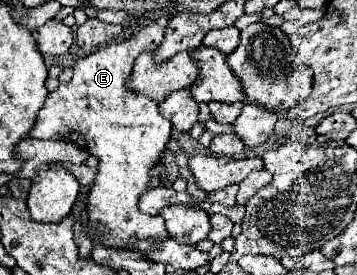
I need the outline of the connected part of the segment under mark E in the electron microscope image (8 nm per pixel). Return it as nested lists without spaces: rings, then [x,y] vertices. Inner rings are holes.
[[[166,16],[154,18],[130,40],[98,48],[86,58],[78,58],[72,82],[62,84],[48,94],[46,104],[40,108],[36,124],[28,134],[30,138],[42,140],[76,142],[100,158],[98,174],[88,196],[88,218],[92,220],[90,224],[100,222],[110,230],[108,236],[100,238],[106,246],[134,248],[132,236],[140,240],[168,236],[160,216],[148,216],[138,210],[138,198],[148,190],[150,170],[170,140],[172,124],[158,112],[156,102],[126,90],[126,80],[132,74],[138,54],[156,50],[162,44],[168,26],[166,20]]]

